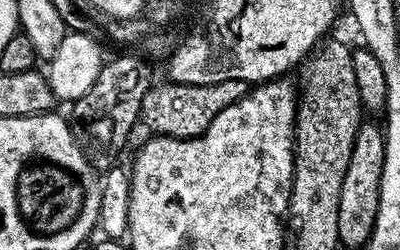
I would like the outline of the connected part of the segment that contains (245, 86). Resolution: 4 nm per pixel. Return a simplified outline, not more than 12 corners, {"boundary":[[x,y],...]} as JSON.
{"boundary":[[244,81],[164,83],[142,101],[141,124],[174,139],[200,136]]}

